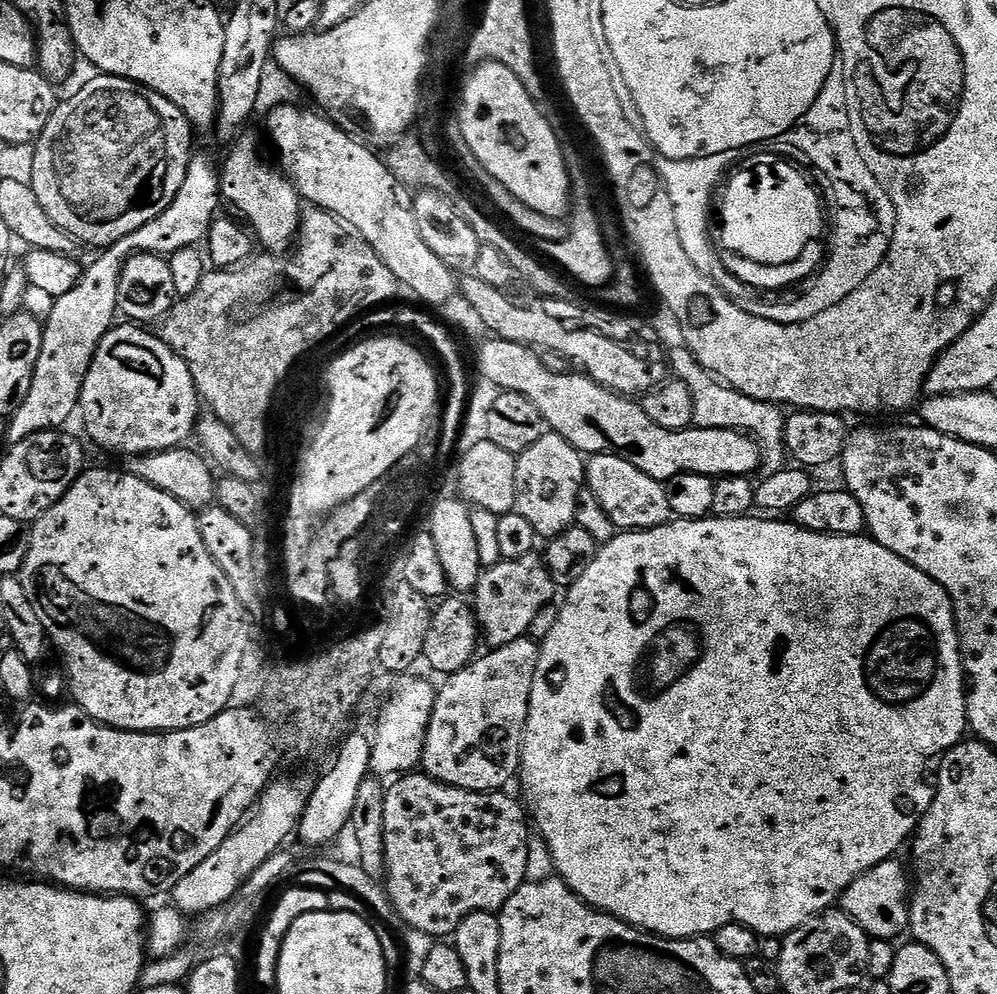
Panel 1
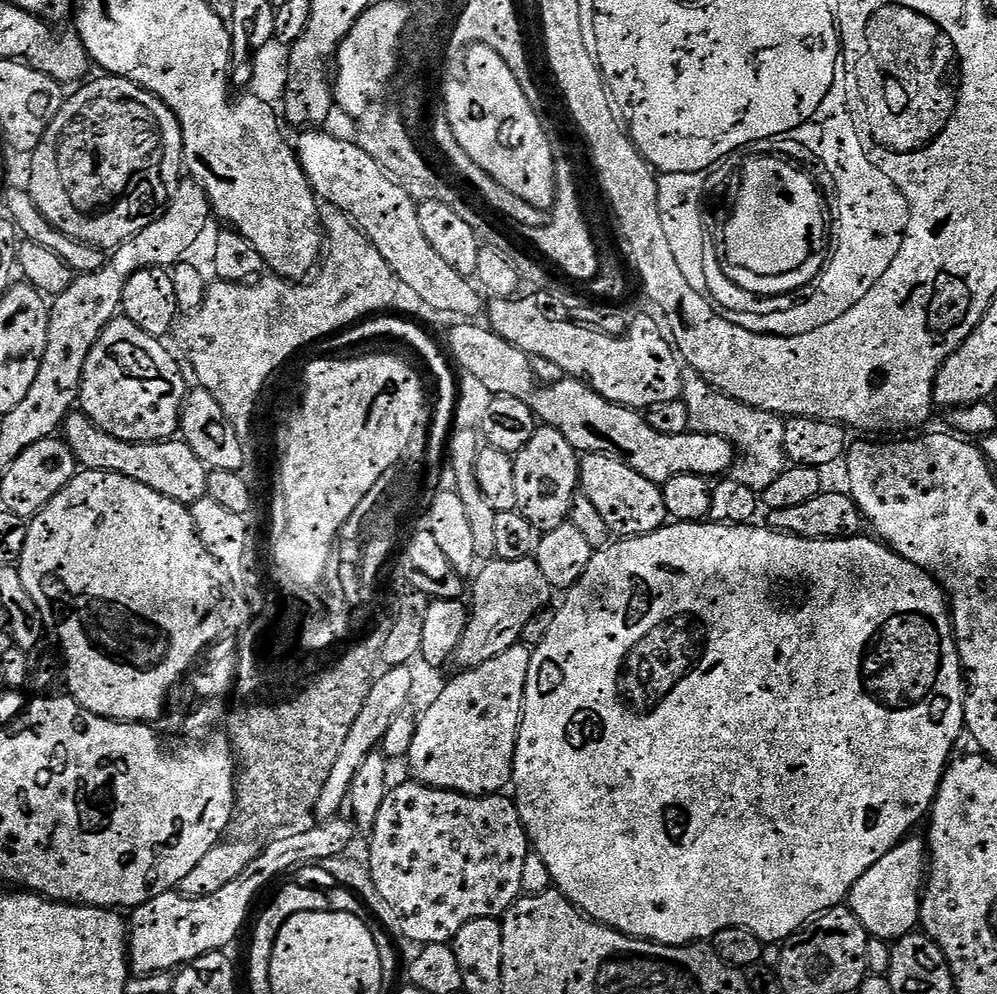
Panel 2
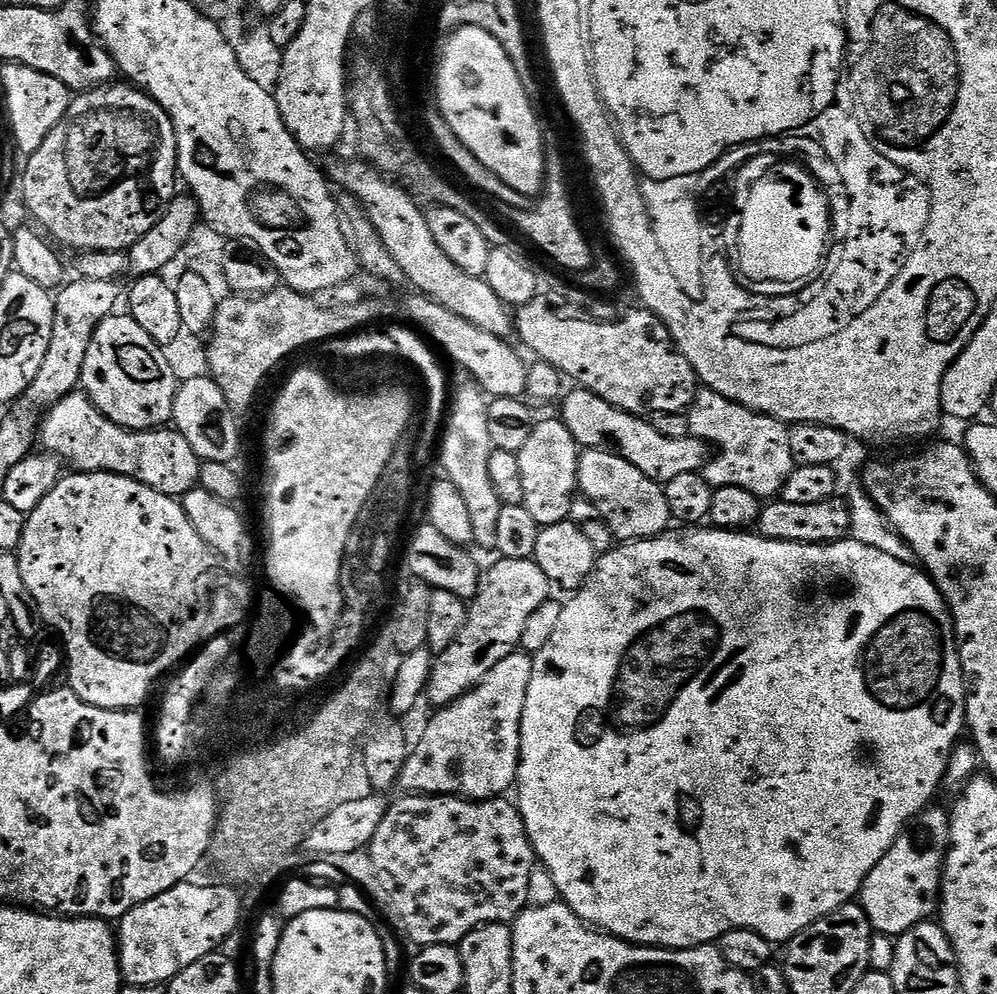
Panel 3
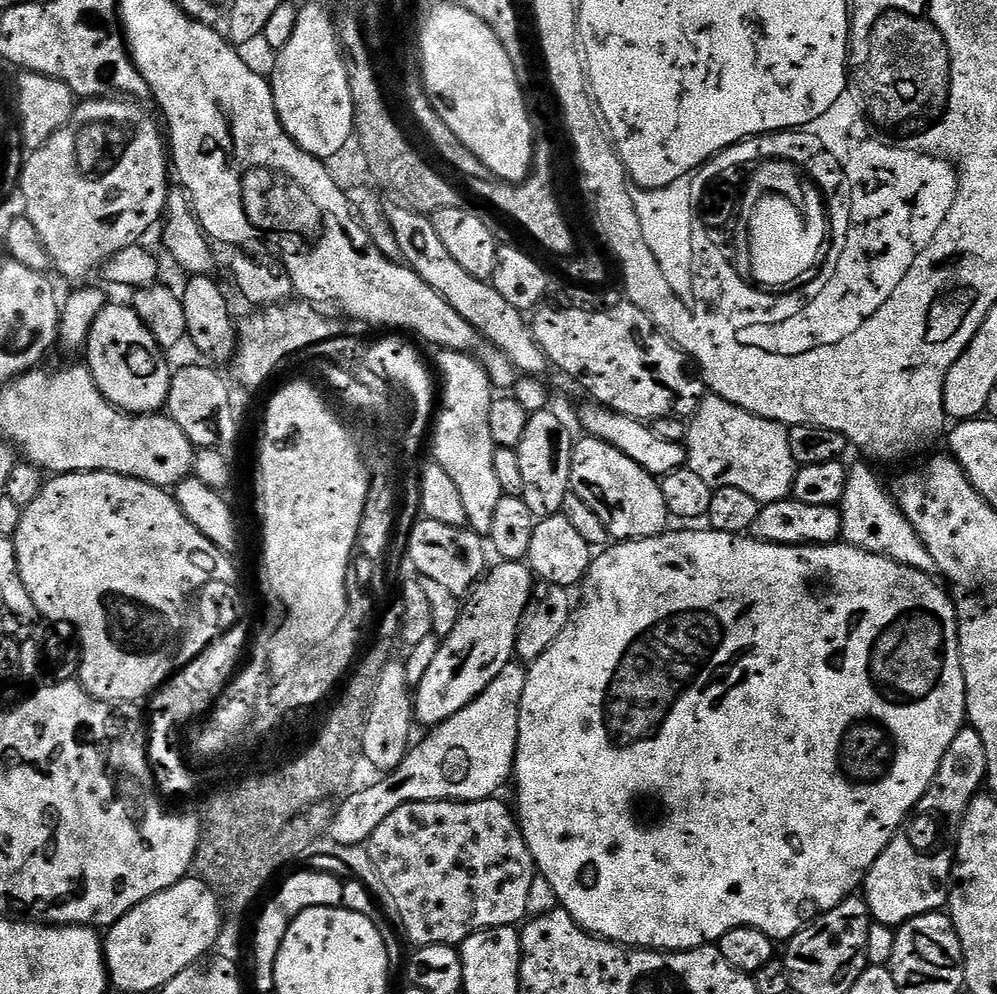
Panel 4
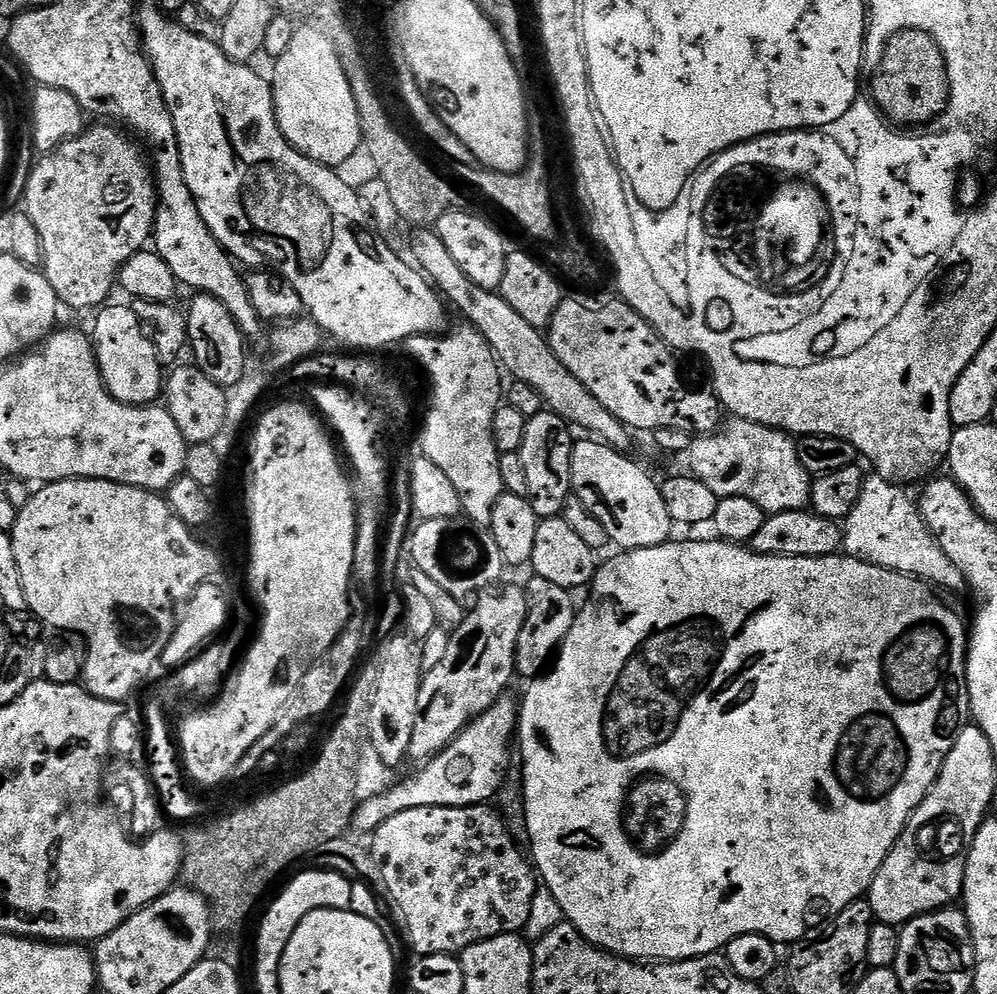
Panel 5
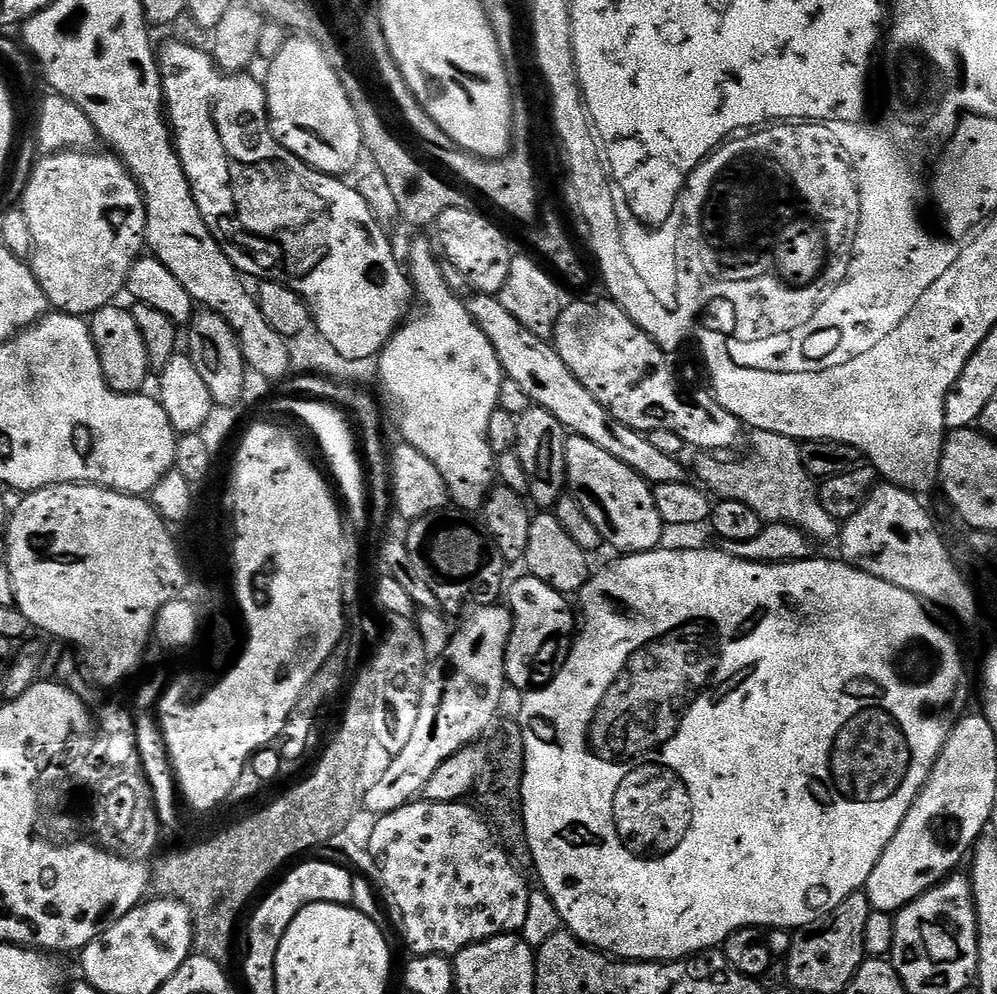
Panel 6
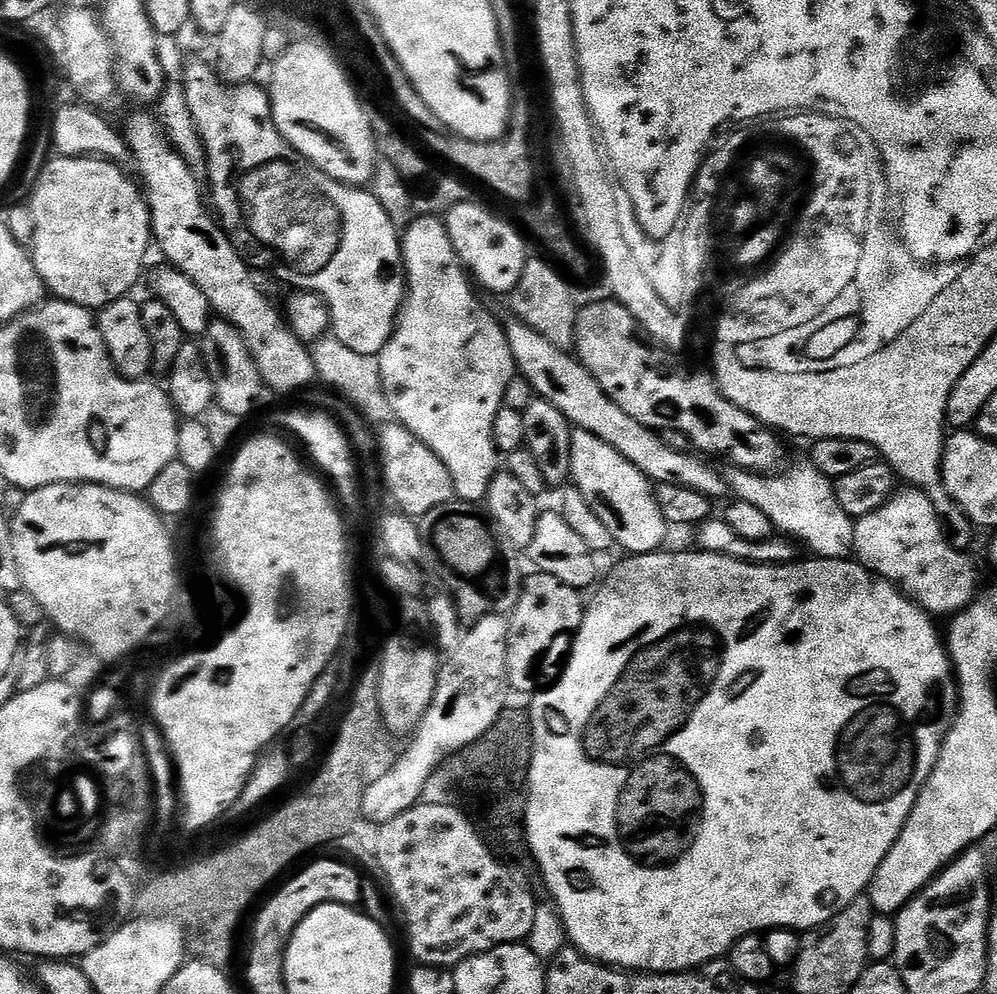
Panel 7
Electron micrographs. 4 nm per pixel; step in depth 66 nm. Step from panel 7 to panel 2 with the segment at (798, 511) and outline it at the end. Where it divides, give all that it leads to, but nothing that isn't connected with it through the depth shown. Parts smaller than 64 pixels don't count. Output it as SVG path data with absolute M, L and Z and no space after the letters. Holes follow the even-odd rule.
M694 371L685 375L682 399L688 411L688 427L692 432L726 438L742 457L733 463L731 479L742 482L742 486L750 486L750 490L757 494L763 494L766 486L770 486L770 482L784 472L789 459L784 449L784 420L781 417L727 396Z

